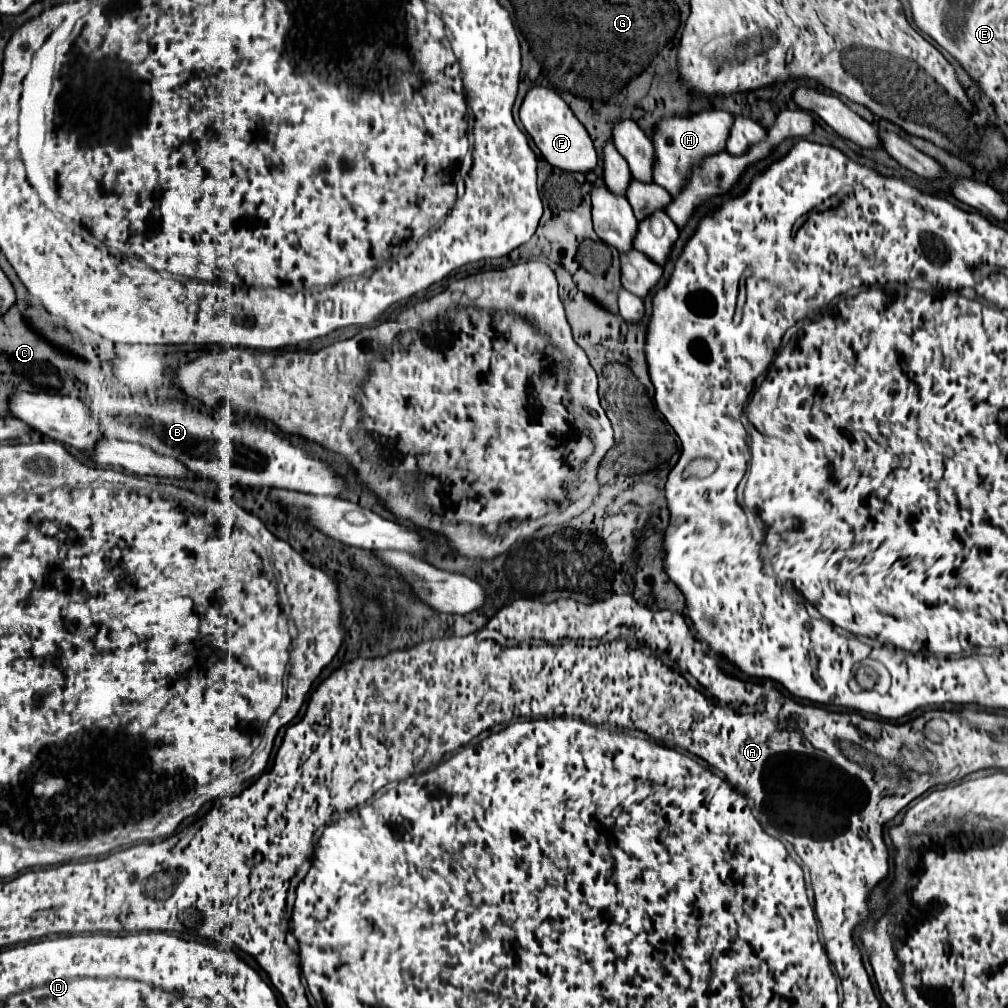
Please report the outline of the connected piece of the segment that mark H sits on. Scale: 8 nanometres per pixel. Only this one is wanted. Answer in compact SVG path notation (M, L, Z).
M701 111L691 117L673 115L671 119L663 119L655 131L655 181L669 193L681 193L685 187L685 173L693 169L693 161L701 161L705 157L713 157L713 153L725 151L725 141L729 137L729 129L733 127L733 115L725 111Z

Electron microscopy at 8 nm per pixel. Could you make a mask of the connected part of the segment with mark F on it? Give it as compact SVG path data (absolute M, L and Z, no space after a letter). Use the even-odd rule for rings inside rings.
M549 87L529 89L519 111L519 119L549 165L569 173L591 173L597 167L597 151L593 147L589 133L585 133L581 121L573 117L569 105L565 105L565 101L553 89Z

